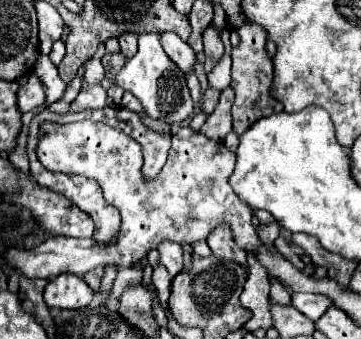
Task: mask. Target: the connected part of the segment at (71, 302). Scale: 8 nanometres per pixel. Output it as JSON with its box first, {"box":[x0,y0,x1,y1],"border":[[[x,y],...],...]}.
{"box":[44,274,92,308],"border":[[[60,274],[44,288],[44,302],[48,308],[86,308],[92,302],[92,288],[74,274]]]}

